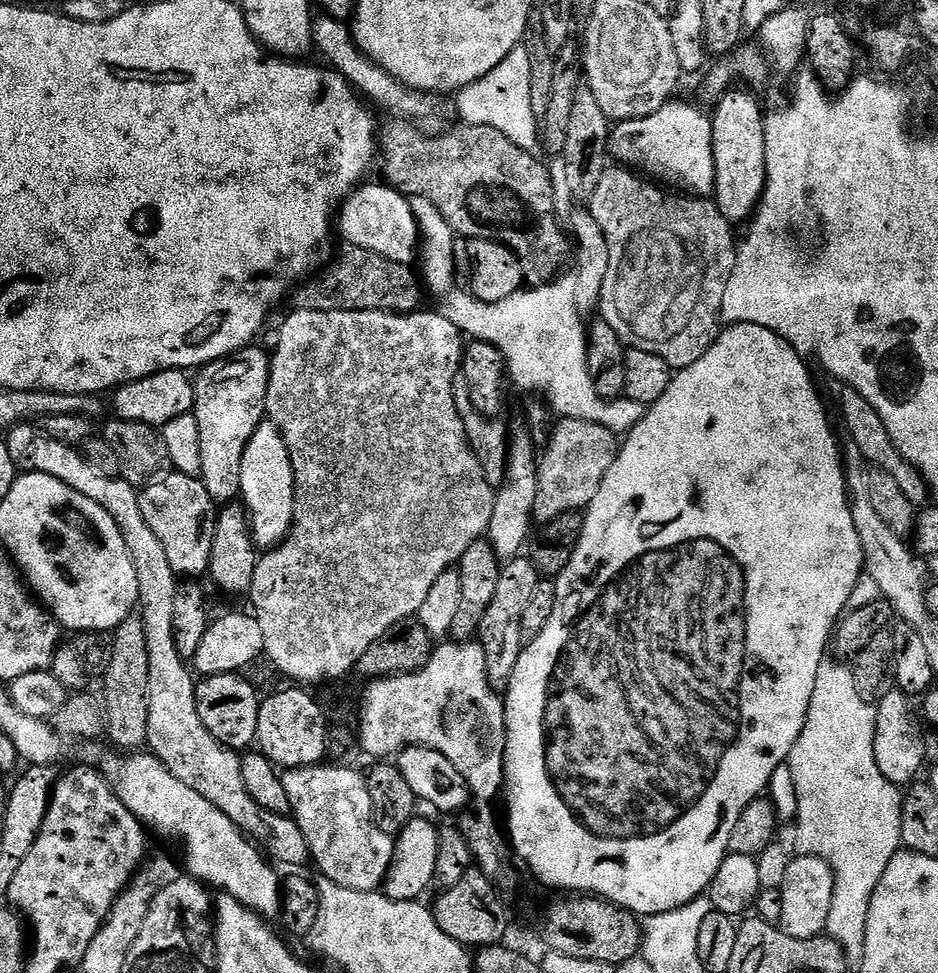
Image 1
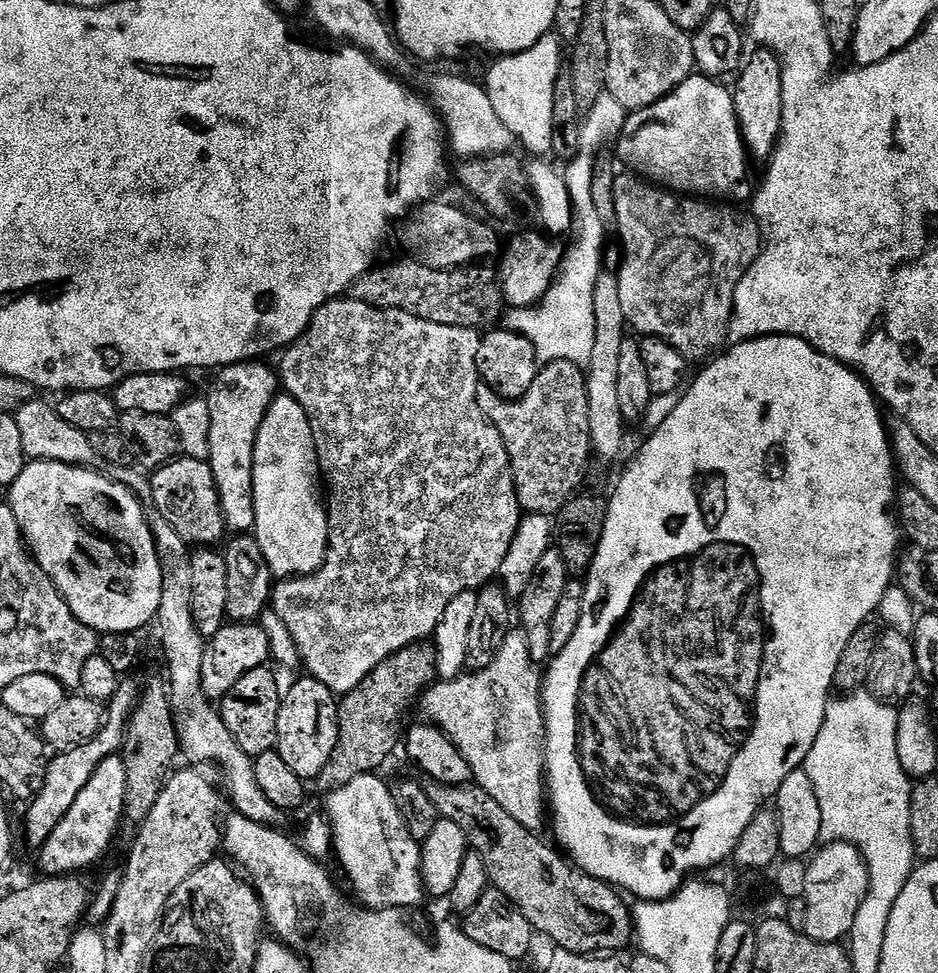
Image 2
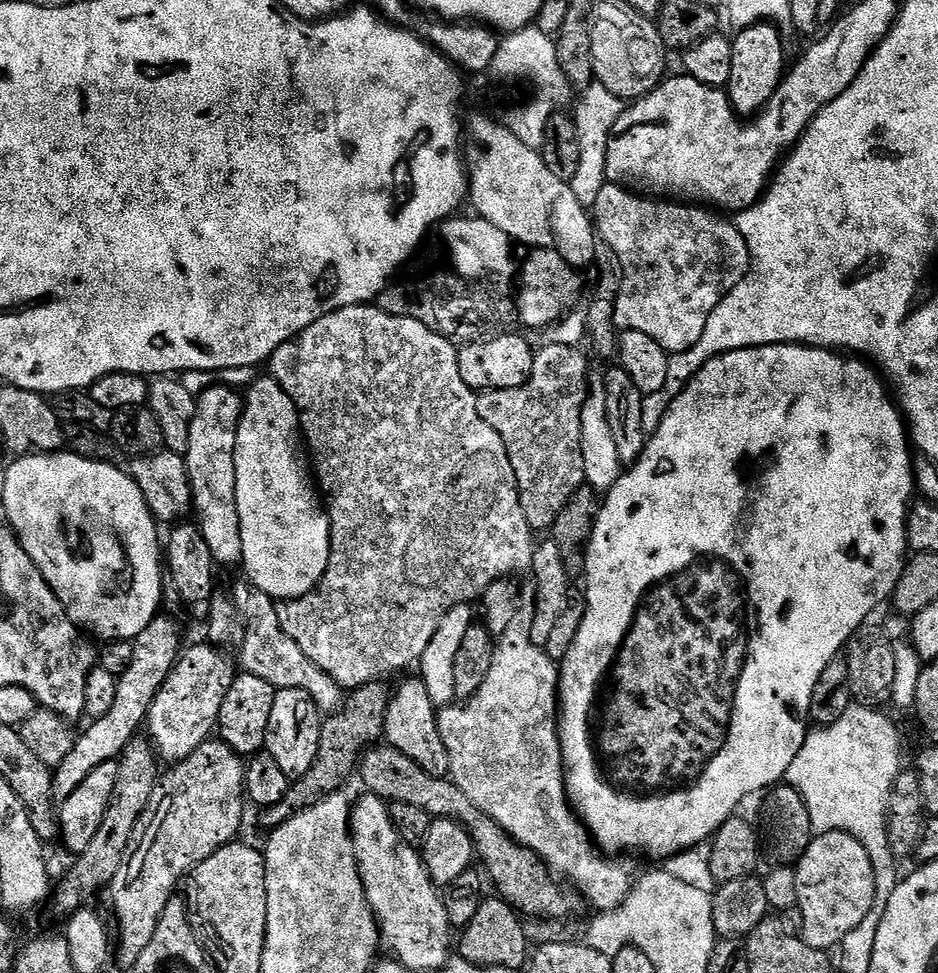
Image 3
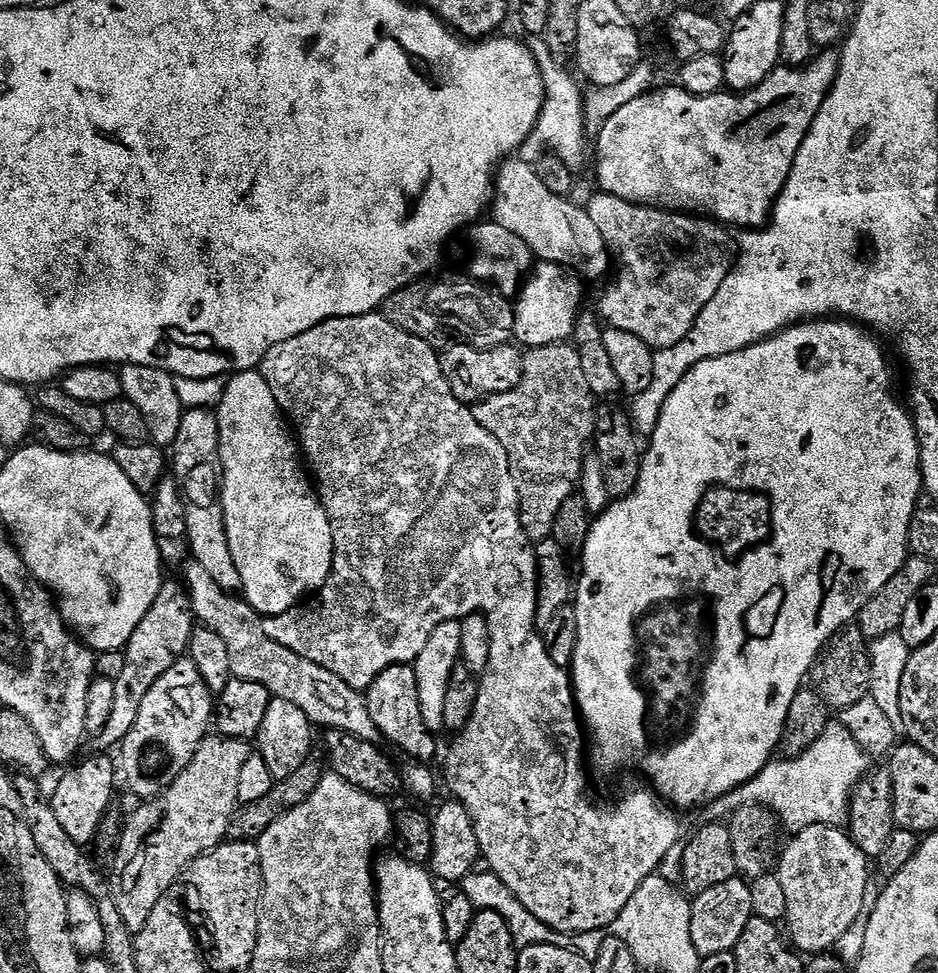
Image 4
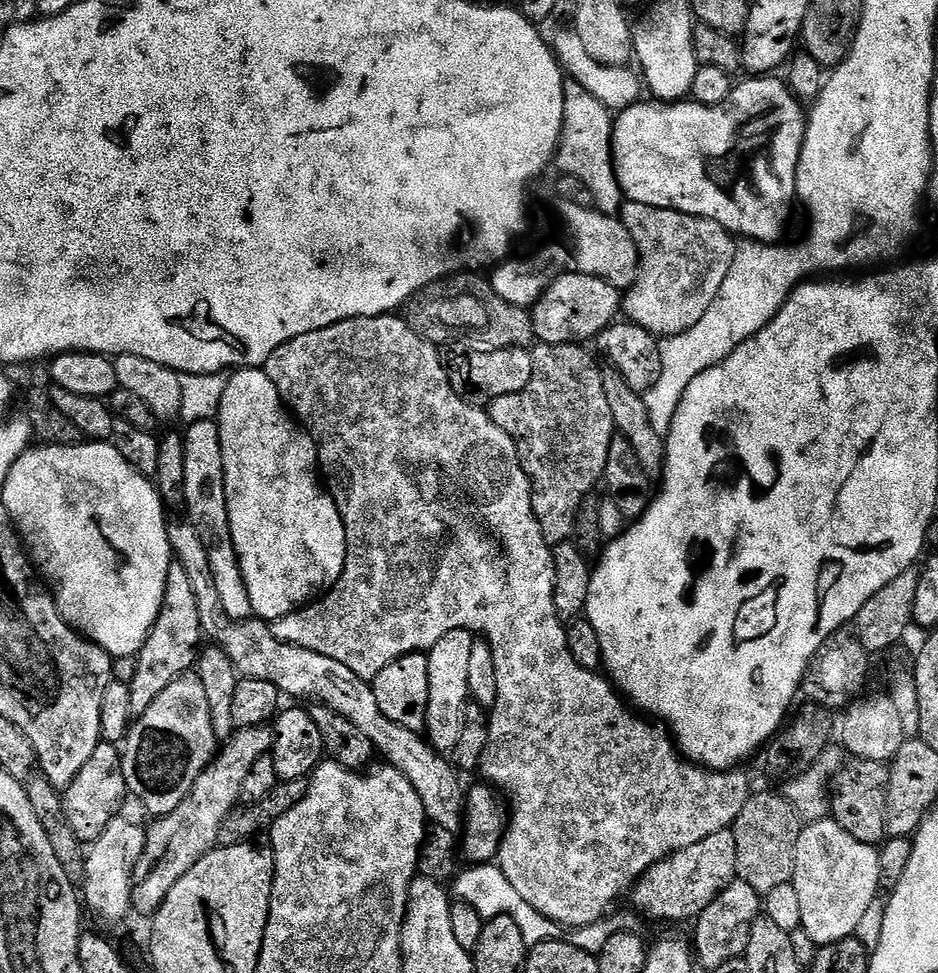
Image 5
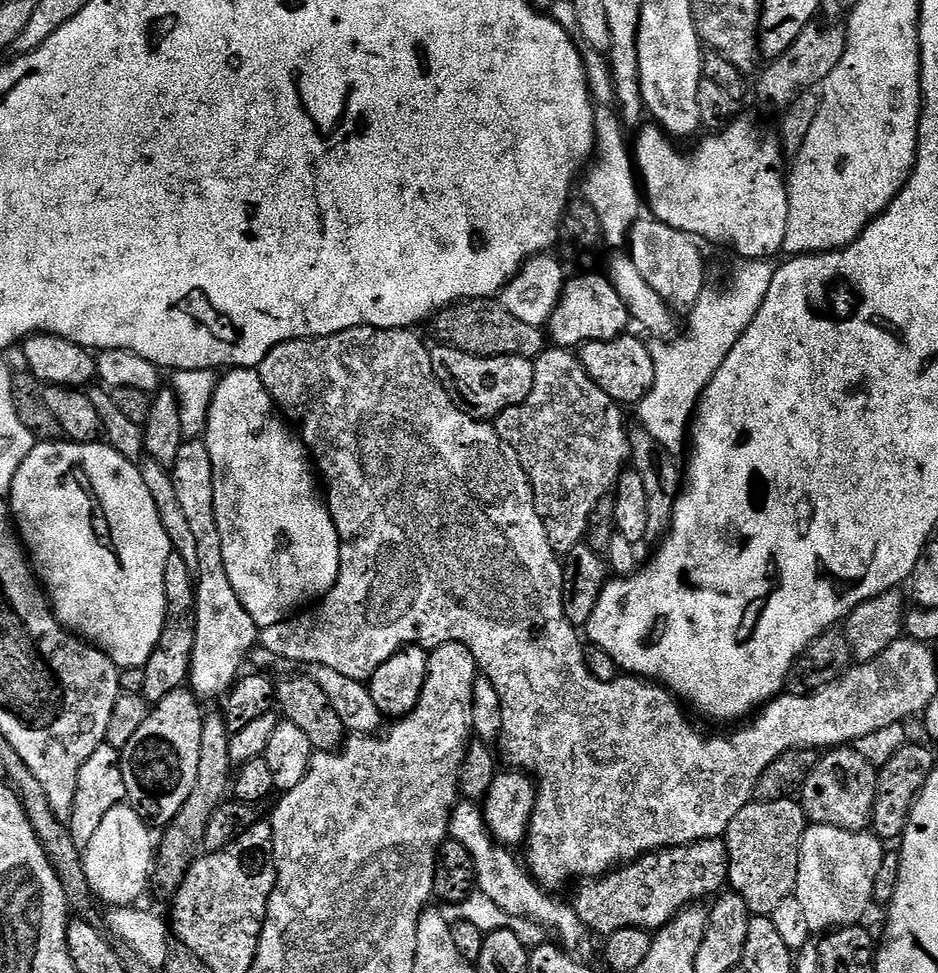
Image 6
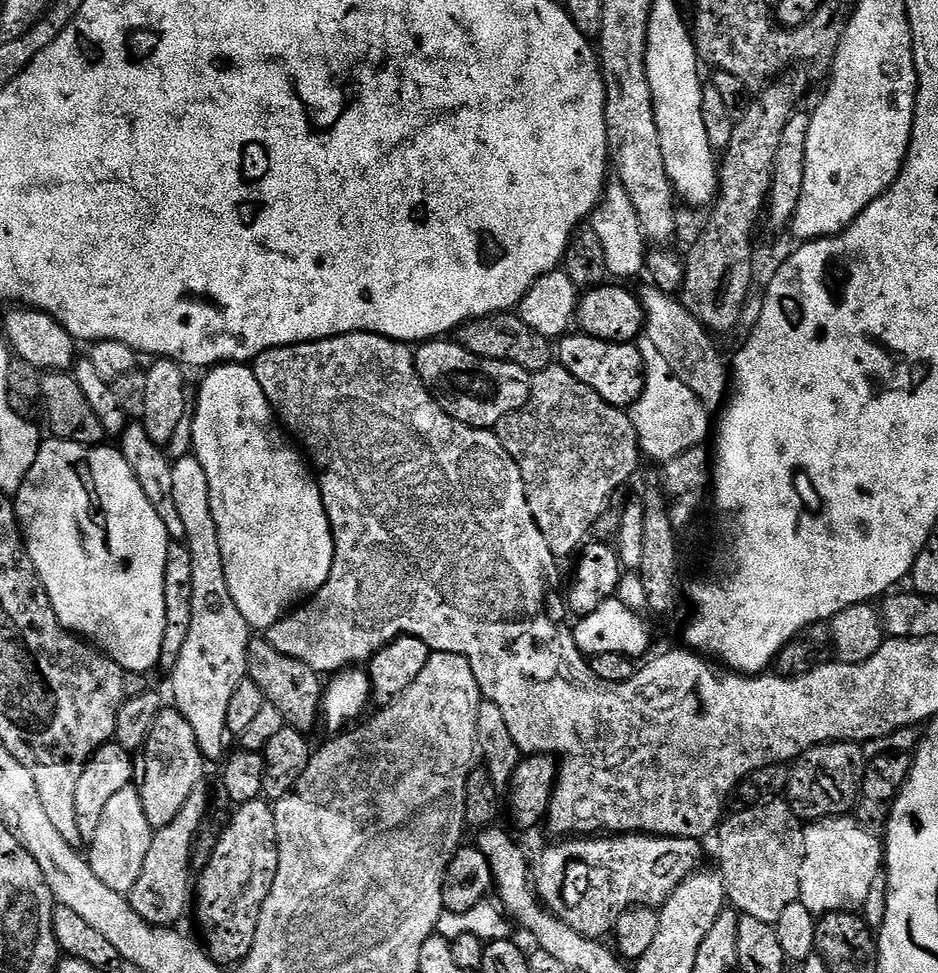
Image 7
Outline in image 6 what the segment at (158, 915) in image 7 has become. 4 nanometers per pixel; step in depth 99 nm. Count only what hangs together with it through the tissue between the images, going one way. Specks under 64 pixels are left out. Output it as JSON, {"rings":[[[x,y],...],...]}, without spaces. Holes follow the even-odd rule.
{"rings":[[[218,712],[212,715],[209,713],[203,722],[198,780],[190,792],[190,798],[182,806],[182,810],[165,827],[163,831],[165,834],[162,840],[159,839],[156,850],[154,882],[155,885],[157,882],[162,891],[168,892],[167,894],[174,894],[178,886],[181,885],[189,866],[195,860],[199,848],[203,845],[206,825],[210,820],[210,816],[227,797],[234,774],[234,765],[230,758],[229,738],[230,733],[223,715]]]}

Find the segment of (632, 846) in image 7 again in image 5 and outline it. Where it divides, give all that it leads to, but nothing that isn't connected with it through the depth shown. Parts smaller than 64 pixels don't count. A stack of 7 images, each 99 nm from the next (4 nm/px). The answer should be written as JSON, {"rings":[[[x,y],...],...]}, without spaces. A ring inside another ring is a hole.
{"rings":[[[735,831],[710,834],[710,838],[702,838],[702,842],[690,846],[685,852],[661,860],[658,865],[660,880],[655,871],[640,877],[630,893],[630,901],[644,916],[653,916],[656,920],[676,920],[680,916],[680,892],[684,895],[686,907],[700,910],[737,879],[737,866],[738,842]]]}

